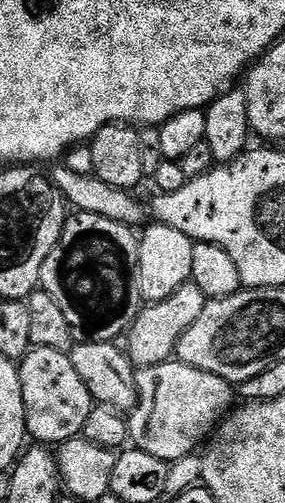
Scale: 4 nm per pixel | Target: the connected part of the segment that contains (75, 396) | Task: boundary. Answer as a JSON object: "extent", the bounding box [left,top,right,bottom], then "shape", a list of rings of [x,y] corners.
{"extent":[18,347,94,447],"shape":[[[33,347],[19,362],[18,368],[27,436],[44,447],[59,447],[71,437],[81,436],[94,402],[86,383],[78,376],[71,356],[54,351],[54,347]]]}

